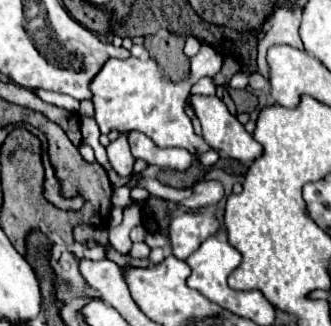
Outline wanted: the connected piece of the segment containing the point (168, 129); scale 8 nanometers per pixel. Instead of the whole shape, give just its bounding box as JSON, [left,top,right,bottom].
[91,56,212,154]

